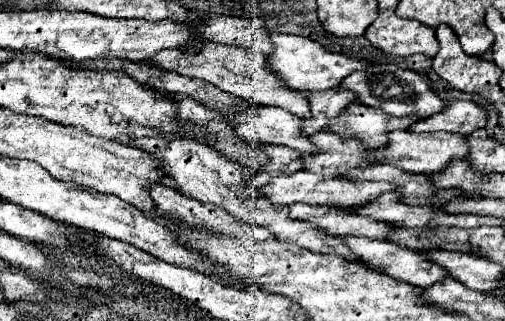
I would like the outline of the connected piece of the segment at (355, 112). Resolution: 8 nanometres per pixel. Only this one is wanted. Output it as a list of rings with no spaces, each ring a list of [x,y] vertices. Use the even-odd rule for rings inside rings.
[[[351,104],[343,116],[337,116],[331,122],[331,132],[349,138],[357,136],[359,140],[367,140],[371,148],[383,148],[389,142],[389,132],[409,130],[411,124],[419,122],[419,116],[387,116],[379,112],[379,108],[369,108],[365,104]]]

